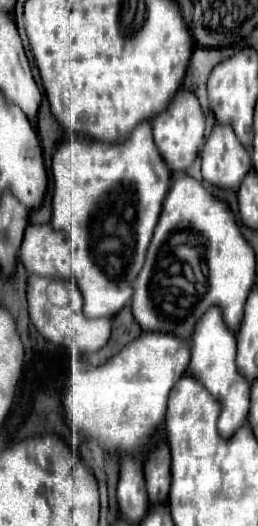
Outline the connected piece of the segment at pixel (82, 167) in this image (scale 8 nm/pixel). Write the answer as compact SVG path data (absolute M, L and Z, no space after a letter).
M145 121L133 129L129 139L115 145L83 145L81 139L63 141L53 155L55 189L51 225L75 241L71 243L77 251L75 271L81 273L77 275L77 285L85 301L83 313L89 319L113 317L131 301L131 283L145 263L149 239L171 185L171 171L165 167L161 155L157 155L151 131L151 123Z

